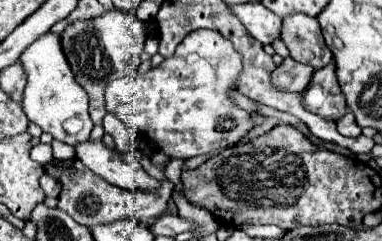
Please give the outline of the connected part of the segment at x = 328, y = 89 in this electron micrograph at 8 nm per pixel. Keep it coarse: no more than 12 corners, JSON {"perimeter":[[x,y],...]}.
{"perimeter":[[329,63],[313,73],[301,103],[325,119],[347,113]]}

